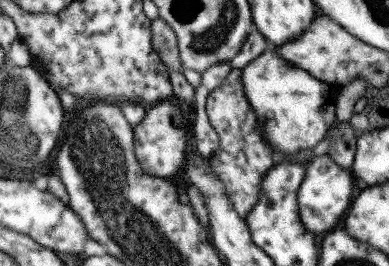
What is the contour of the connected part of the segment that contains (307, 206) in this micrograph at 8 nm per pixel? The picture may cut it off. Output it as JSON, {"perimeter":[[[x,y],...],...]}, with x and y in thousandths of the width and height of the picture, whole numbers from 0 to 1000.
{"perimeter":[[[841,583],[810,590],[784,620],[781,662],[763,707],[763,805],[789,872],[828,887],[882,816],[915,729],[900,639],[877,632]]]}

